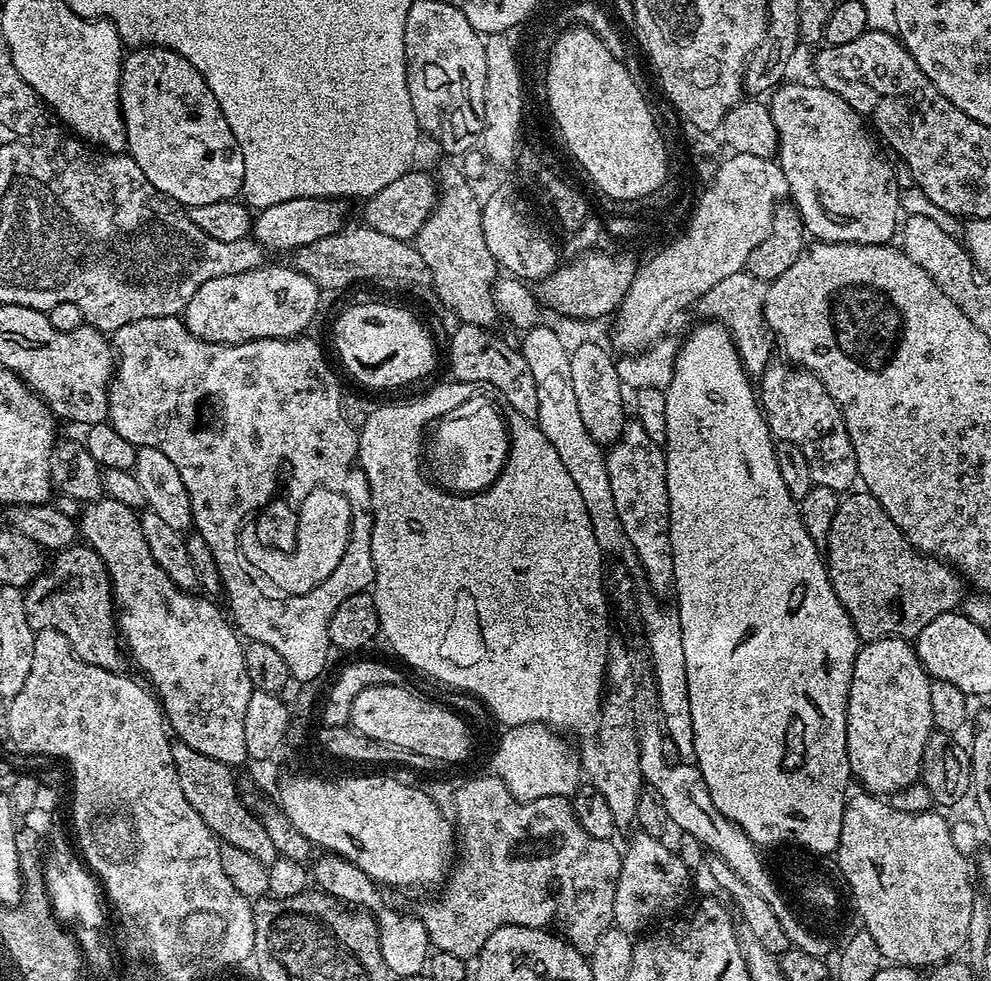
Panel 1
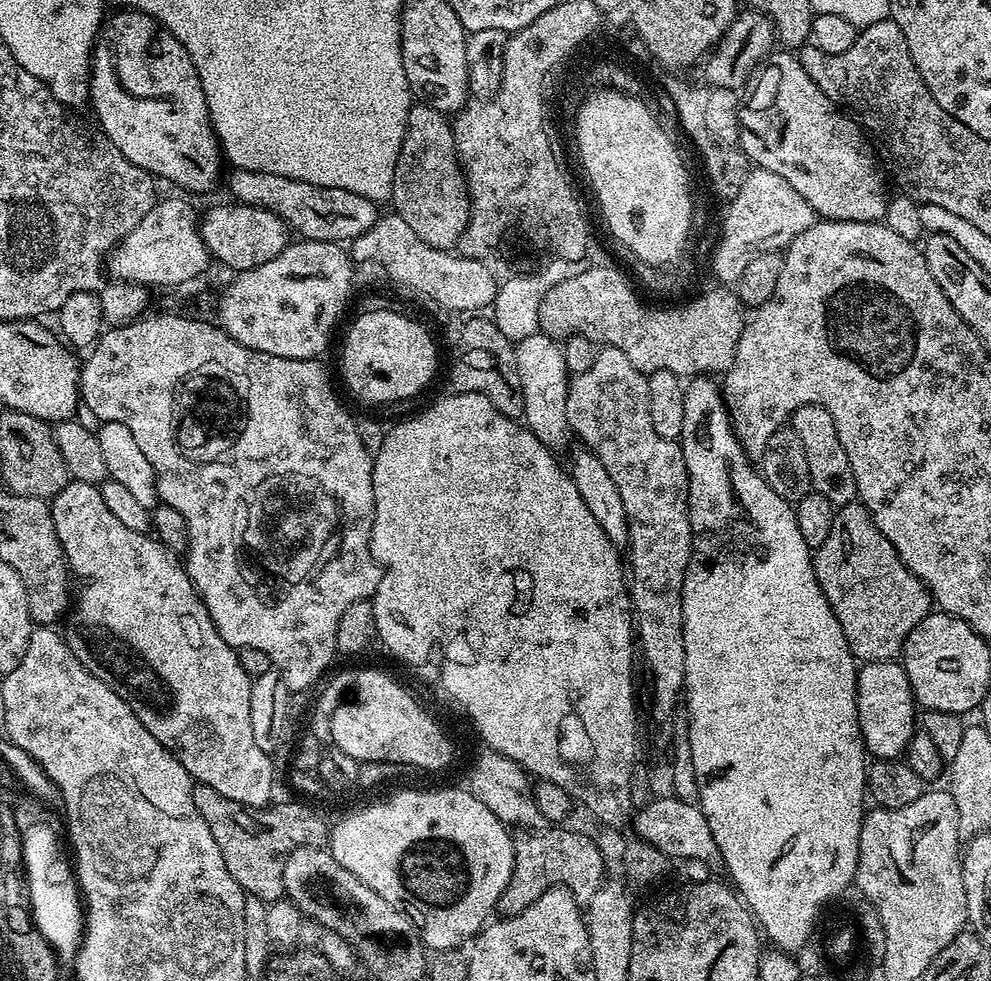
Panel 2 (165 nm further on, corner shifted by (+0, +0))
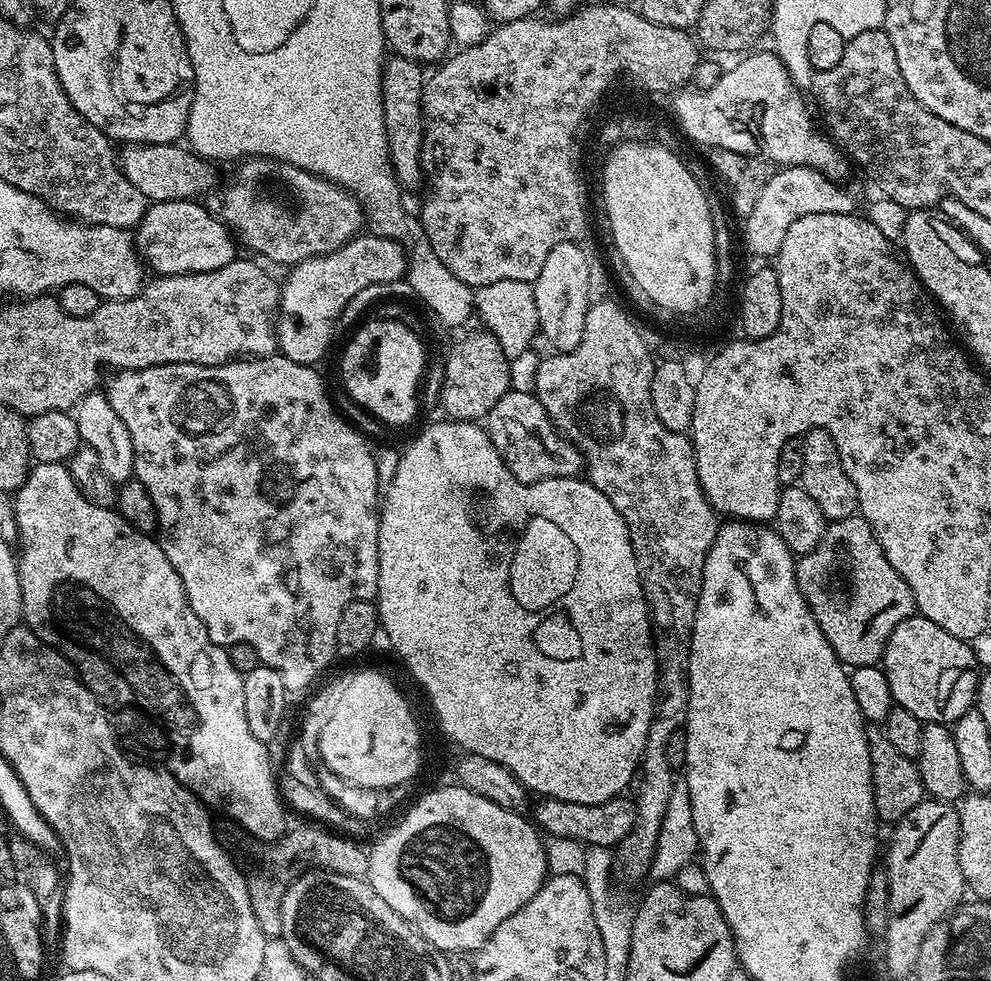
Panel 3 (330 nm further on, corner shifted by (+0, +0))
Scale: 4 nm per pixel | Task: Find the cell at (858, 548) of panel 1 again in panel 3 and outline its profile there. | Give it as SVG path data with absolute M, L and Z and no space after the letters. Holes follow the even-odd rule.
M857 514L831 521L822 542L796 561L796 581L840 663L849 669L879 665L894 626L916 612L910 586L886 562L886 554L872 527Z

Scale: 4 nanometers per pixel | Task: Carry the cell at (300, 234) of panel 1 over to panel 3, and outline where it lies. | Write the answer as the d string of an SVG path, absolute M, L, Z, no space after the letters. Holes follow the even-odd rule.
M157 200L149 203L144 211L144 217L134 228L136 250L140 259L149 269L156 271L157 277L177 276L178 274L190 274L191 272L209 272L210 270L222 270L230 261L237 259L238 241L232 231L222 223L219 218L213 216L203 203L196 200Z

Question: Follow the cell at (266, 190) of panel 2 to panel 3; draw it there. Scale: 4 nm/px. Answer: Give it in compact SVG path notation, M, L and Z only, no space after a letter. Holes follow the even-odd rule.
M179 143L125 144L119 149L118 163L122 174L126 174L126 178L130 178L130 182L134 182L134 186L138 186L144 199L149 202L196 200L207 197L217 187L217 165L213 161L196 155L191 148L181 146Z

